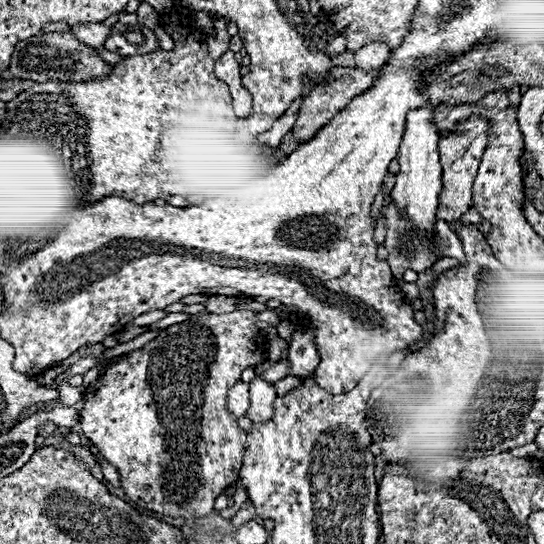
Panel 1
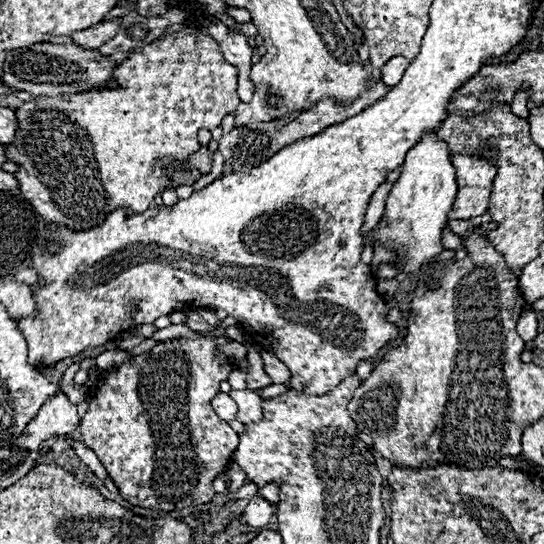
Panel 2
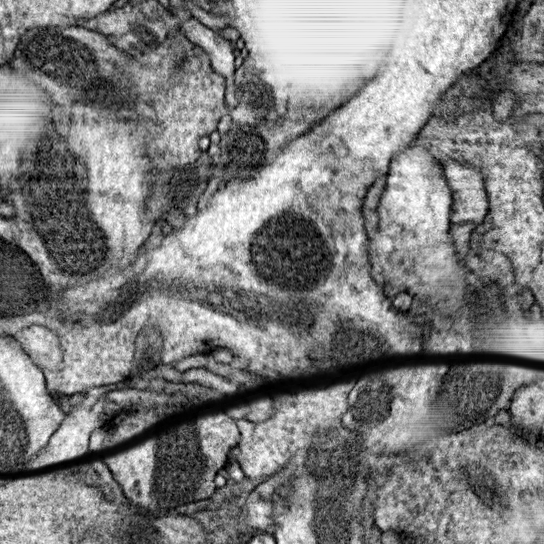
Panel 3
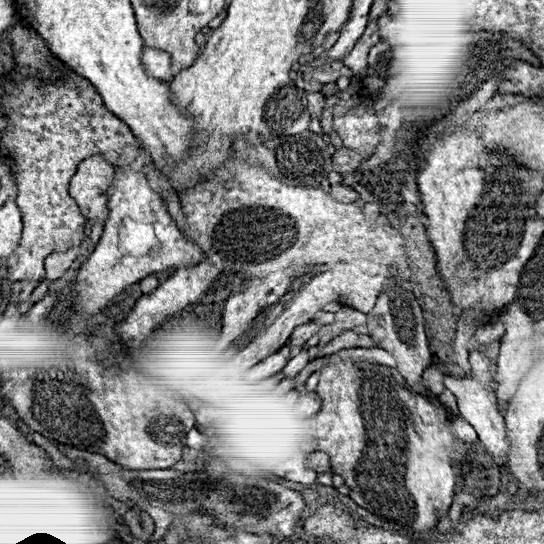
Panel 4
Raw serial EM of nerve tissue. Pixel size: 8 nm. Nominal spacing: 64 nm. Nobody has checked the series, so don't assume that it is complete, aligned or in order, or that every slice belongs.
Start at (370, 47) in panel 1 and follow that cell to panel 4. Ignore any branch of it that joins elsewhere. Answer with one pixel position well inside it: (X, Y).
(157, 63)

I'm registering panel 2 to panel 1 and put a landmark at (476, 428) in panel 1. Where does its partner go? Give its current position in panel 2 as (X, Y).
(461, 426)

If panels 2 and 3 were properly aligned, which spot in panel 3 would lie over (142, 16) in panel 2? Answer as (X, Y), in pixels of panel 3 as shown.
(143, 14)

